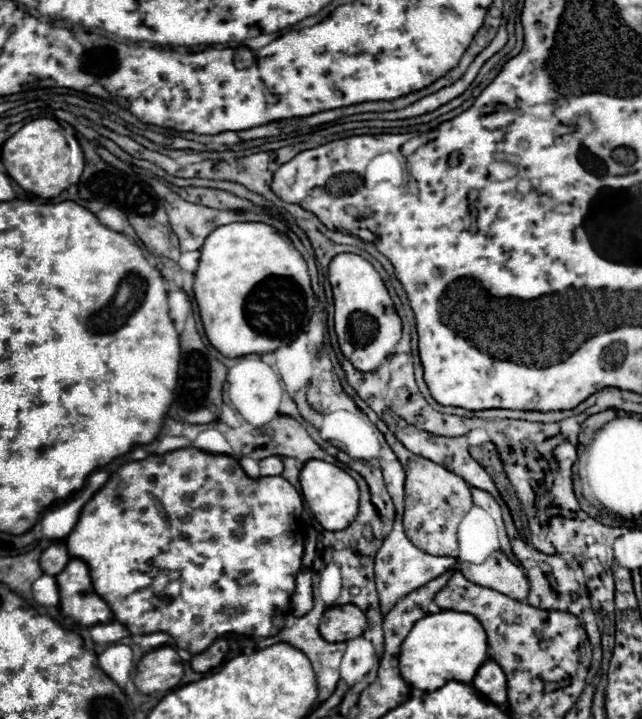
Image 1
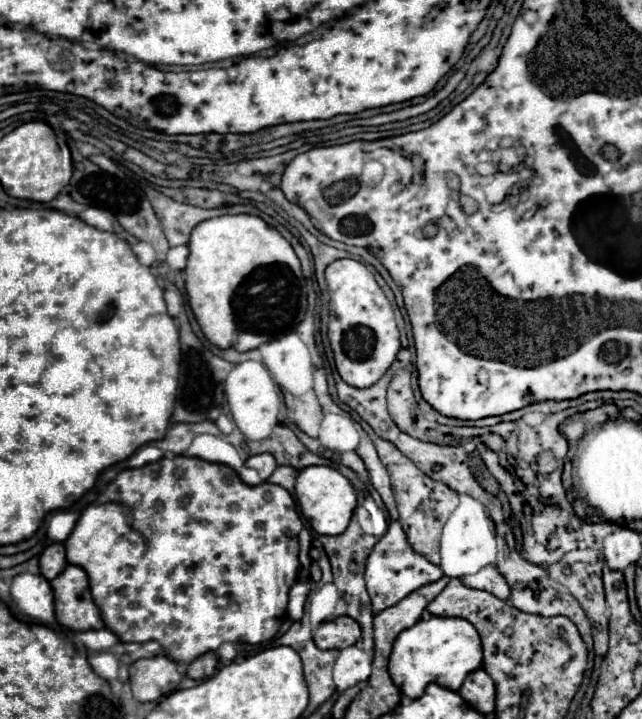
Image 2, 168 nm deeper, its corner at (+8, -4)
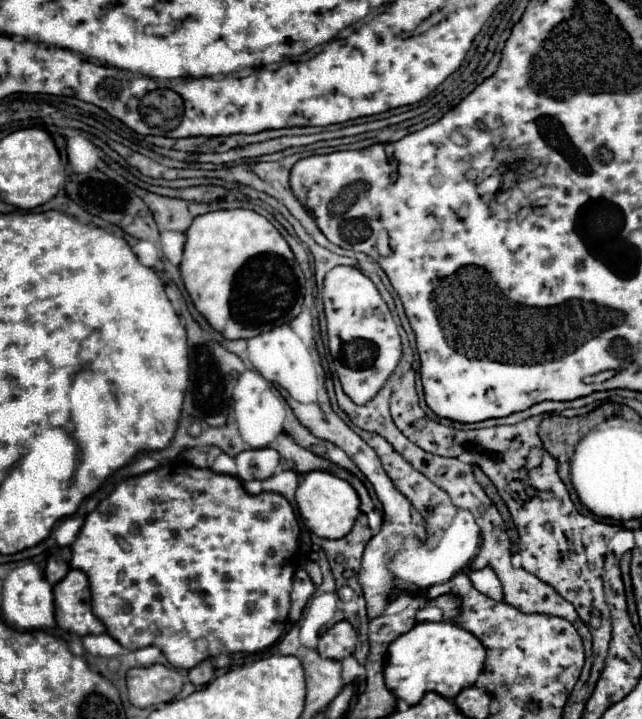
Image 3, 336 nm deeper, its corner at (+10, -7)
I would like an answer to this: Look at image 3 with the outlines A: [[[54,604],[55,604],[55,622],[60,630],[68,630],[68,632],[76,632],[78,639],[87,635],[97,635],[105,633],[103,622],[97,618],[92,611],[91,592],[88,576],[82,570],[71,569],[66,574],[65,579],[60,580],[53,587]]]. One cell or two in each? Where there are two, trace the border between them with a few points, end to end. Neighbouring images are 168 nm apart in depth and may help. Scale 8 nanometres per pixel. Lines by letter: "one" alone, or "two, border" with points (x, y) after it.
A: one

